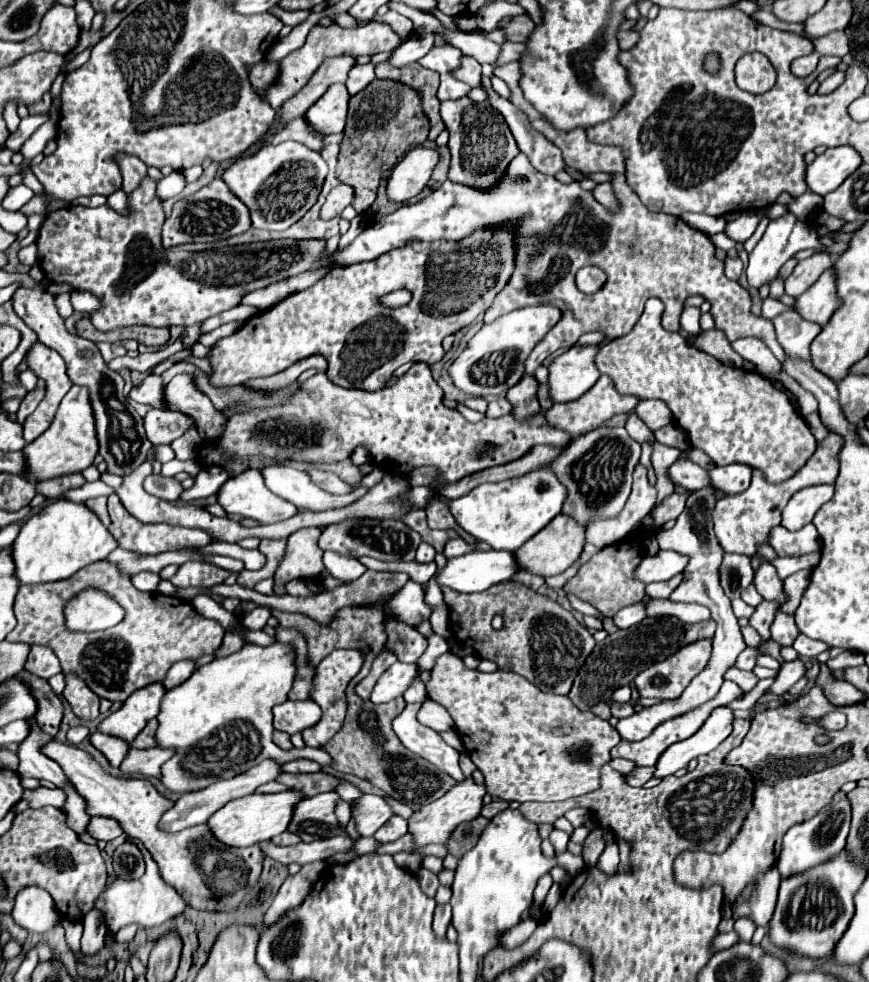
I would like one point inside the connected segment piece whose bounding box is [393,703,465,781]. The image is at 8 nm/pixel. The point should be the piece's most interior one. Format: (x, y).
(416, 737)

